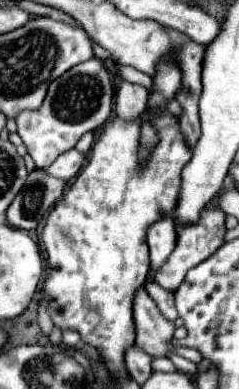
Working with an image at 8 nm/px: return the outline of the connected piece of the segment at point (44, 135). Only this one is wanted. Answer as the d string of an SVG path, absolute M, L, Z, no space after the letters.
M97 58L77 64L67 74L53 80L41 108L35 112L21 112L17 116L17 132L27 146L29 156L35 160L35 166L47 168L59 154L71 150L85 132L103 126L111 114L111 98L111 74Z

